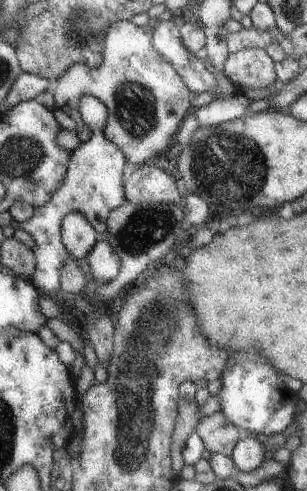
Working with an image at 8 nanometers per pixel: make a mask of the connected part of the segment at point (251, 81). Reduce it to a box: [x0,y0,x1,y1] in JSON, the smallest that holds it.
[222,47,274,90]

